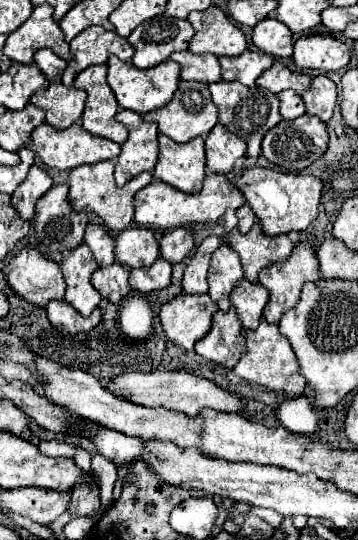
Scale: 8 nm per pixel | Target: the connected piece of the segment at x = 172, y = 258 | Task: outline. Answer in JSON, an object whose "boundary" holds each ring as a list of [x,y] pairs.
{"boundary":[[[178,227],[160,237],[160,255],[170,263],[180,263],[194,249],[194,233]]]}

